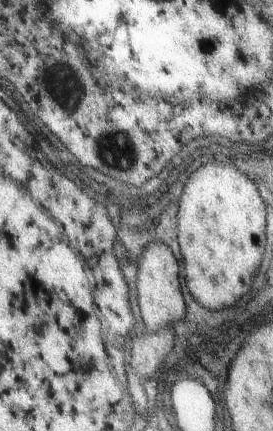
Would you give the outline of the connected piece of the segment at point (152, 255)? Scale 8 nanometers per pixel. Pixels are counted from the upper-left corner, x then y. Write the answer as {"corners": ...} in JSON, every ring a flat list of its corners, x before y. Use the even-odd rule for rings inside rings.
{"corners":[[151,241,143,247,137,259,135,285,137,303,141,321,147,331,159,331,170,327,173,321,179,321,185,315,185,303,181,297,180,283,181,268,175,261,171,251,158,241]]}

